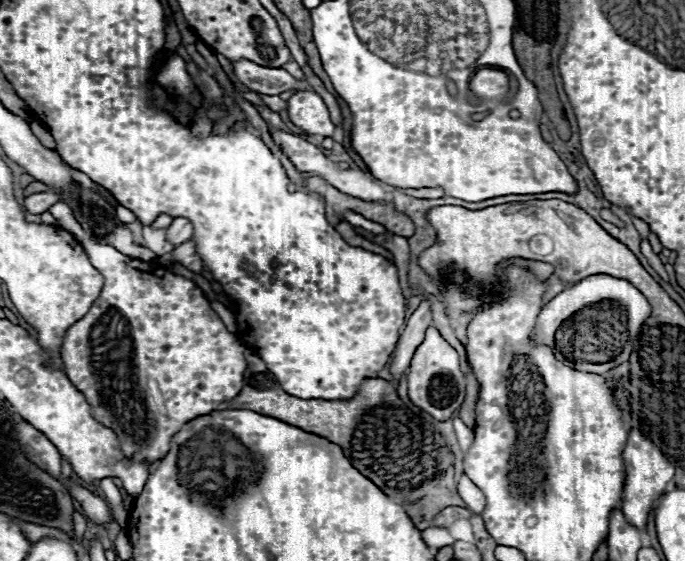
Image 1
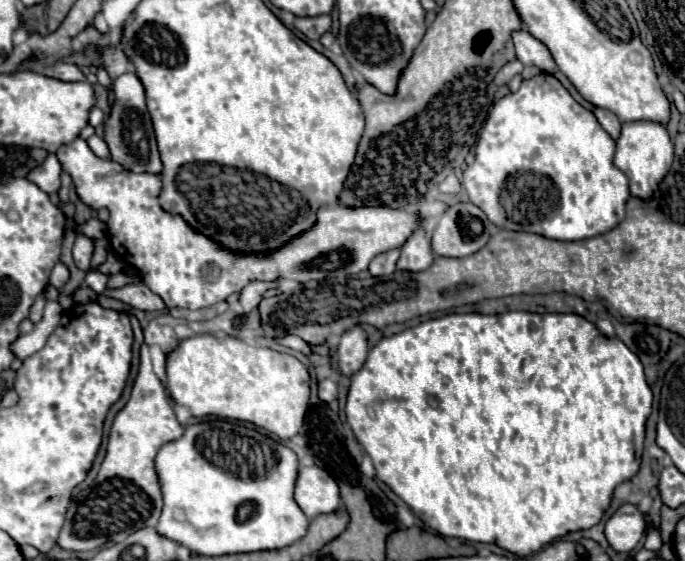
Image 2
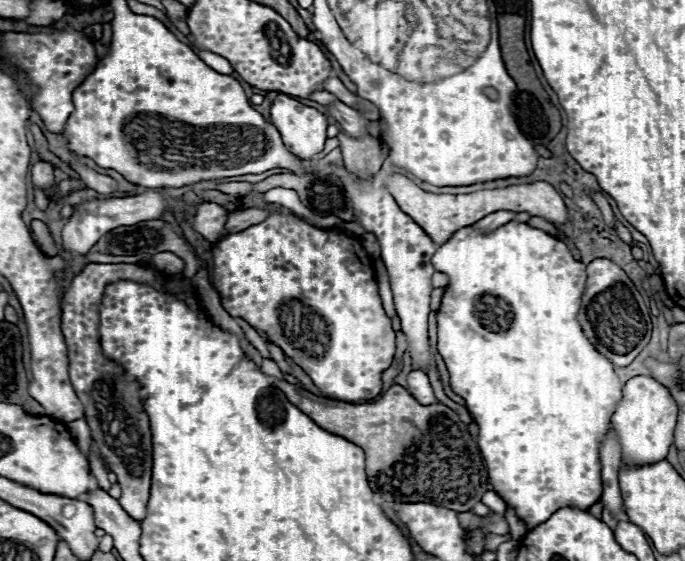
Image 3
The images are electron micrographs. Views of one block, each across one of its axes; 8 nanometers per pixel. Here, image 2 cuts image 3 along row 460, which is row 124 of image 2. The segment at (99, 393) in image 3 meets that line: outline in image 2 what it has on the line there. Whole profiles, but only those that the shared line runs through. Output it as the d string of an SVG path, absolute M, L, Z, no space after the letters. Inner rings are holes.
M122 74L114 80L114 106L110 118L104 122L104 140L110 148L112 160L122 164L126 170L132 172L150 172L150 174L160 174L162 172L162 162L160 154L156 148L156 138L154 138L154 128L146 110L146 100L144 100L144 86L136 74ZM138 146L140 146L140 160L138 160Z

